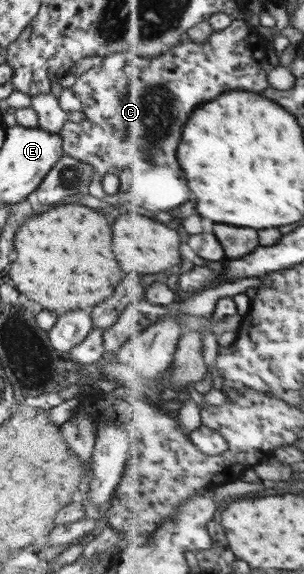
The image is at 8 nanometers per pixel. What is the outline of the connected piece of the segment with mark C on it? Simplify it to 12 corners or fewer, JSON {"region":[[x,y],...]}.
{"region":[[235,19],[62,88],[62,155],[105,206],[189,202],[195,108],[270,87]]}

